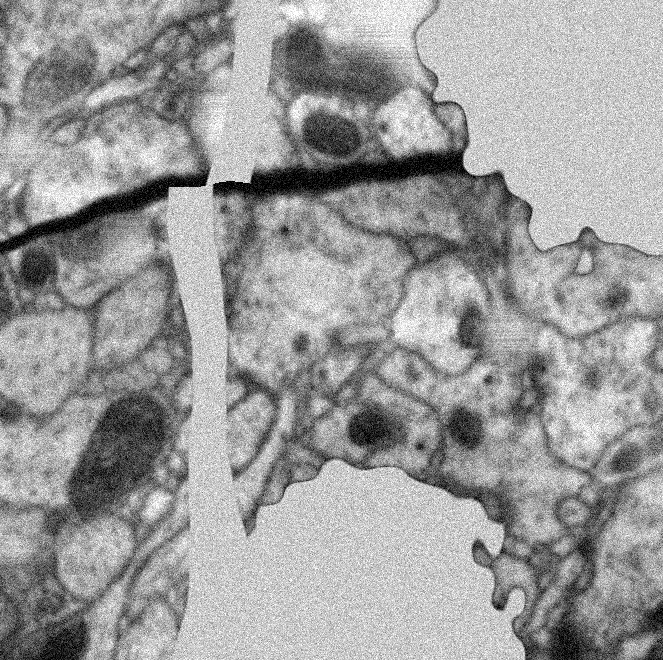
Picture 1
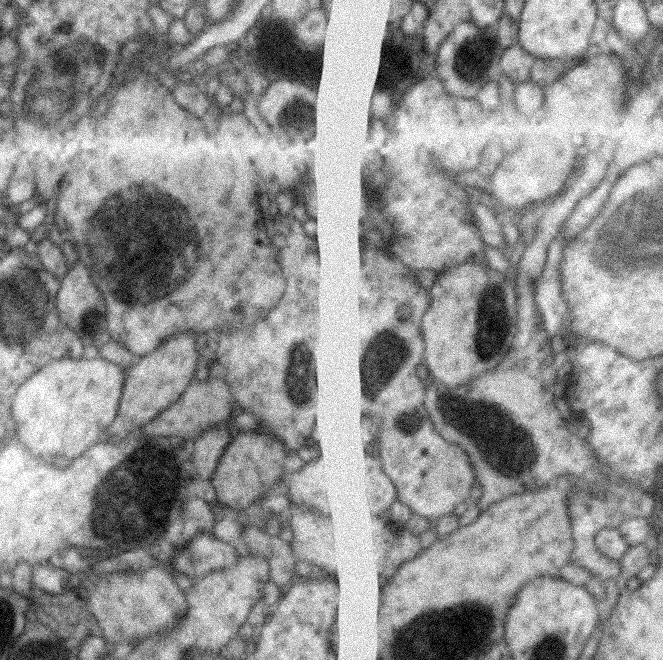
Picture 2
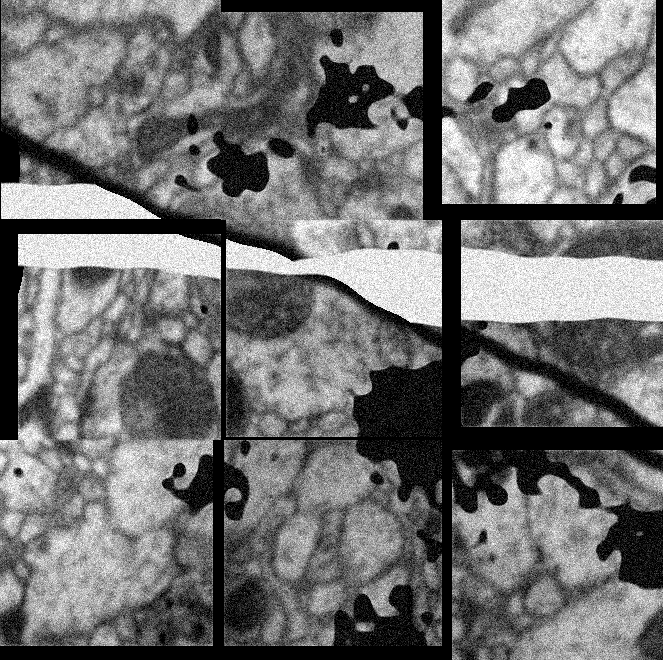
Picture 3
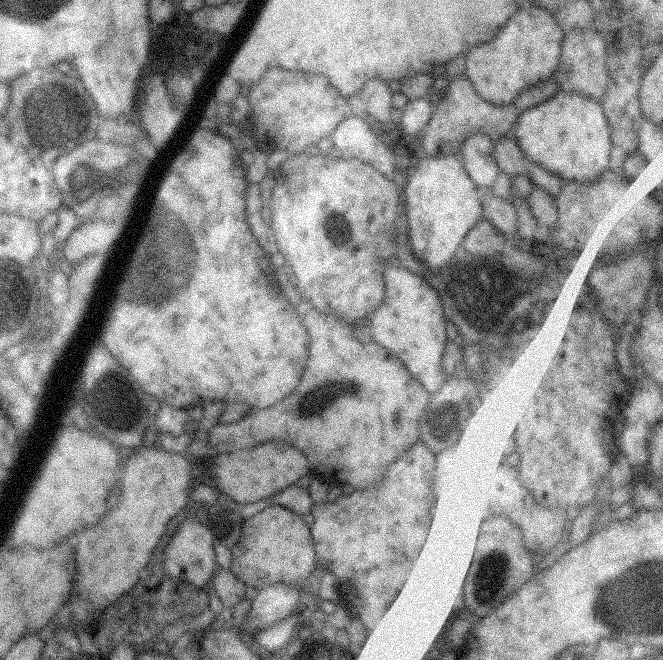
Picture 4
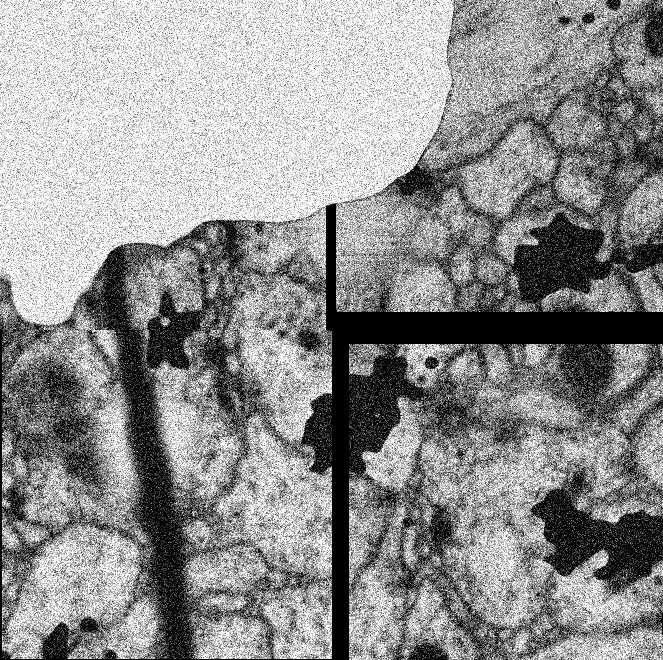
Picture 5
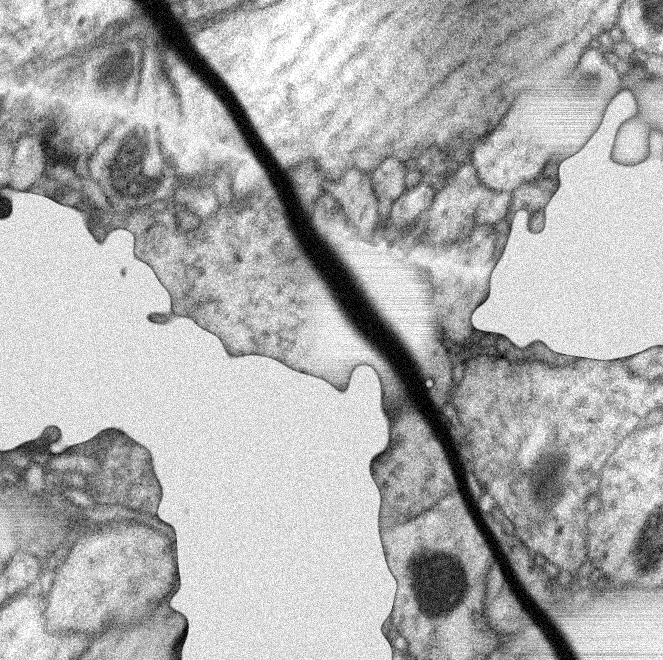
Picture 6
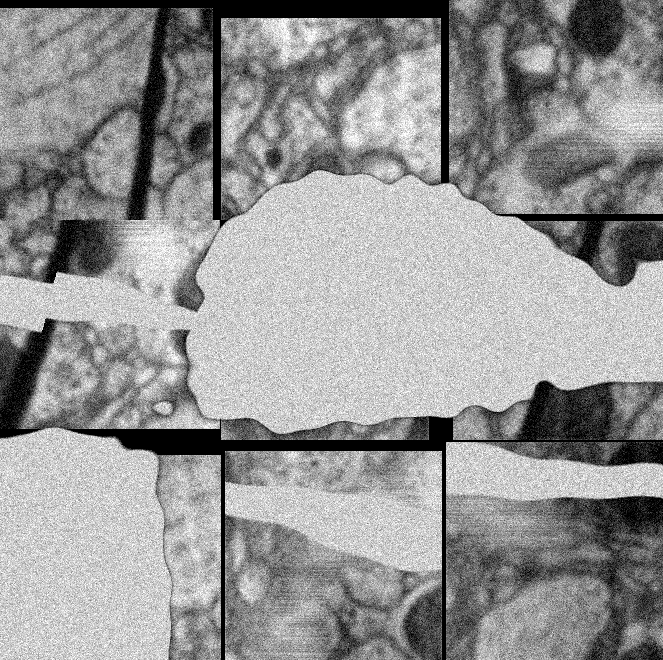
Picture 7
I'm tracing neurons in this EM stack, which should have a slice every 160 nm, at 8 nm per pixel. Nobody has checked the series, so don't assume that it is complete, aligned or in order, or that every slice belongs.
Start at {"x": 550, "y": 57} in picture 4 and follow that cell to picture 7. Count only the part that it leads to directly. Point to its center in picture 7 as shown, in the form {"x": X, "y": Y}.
{"x": 124, "y": 159}

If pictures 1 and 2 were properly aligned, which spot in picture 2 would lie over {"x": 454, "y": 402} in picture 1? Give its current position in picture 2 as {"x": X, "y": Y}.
{"x": 484, "y": 419}

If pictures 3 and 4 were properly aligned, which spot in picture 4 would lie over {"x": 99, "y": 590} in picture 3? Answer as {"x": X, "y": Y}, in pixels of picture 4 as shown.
{"x": 5, "y": 584}

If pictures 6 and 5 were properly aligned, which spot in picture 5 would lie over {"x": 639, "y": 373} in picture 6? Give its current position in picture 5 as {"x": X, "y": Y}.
{"x": 609, "y": 454}

